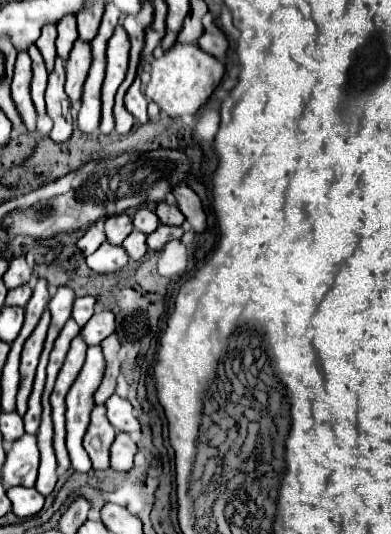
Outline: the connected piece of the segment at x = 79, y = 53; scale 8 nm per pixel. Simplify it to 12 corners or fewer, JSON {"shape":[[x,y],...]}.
{"shape":[[77,39],[65,61],[65,93],[73,115],[91,67],[91,47]]}

